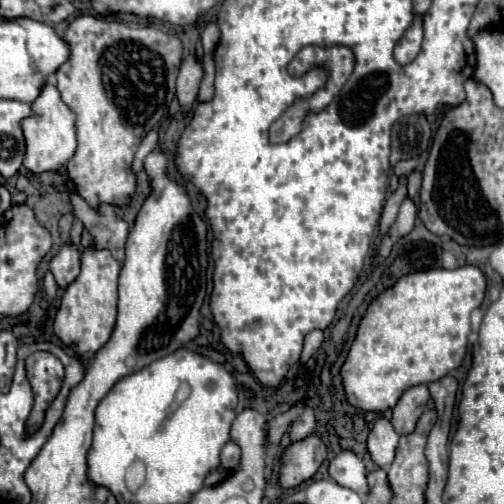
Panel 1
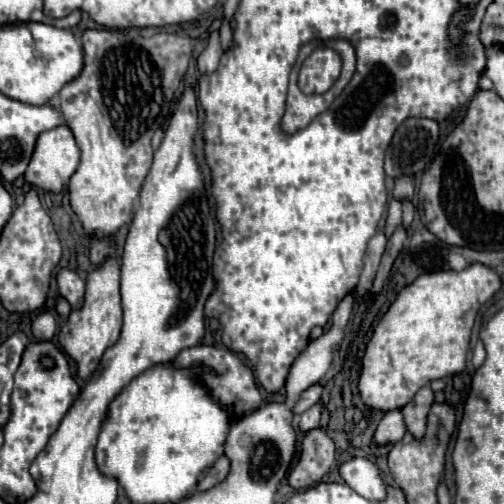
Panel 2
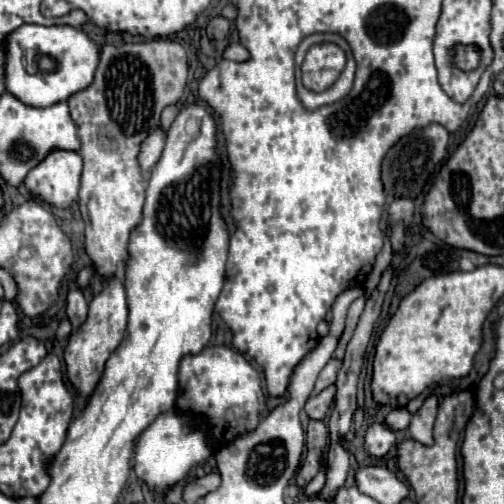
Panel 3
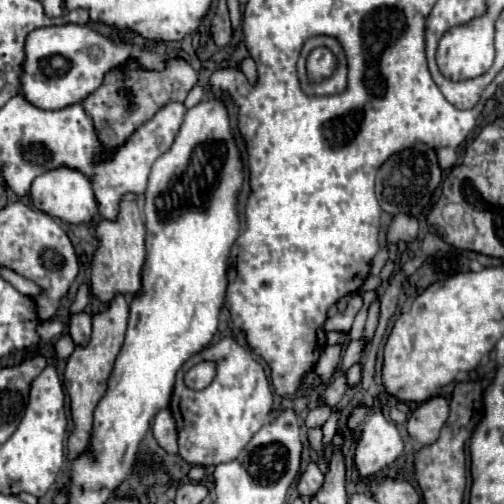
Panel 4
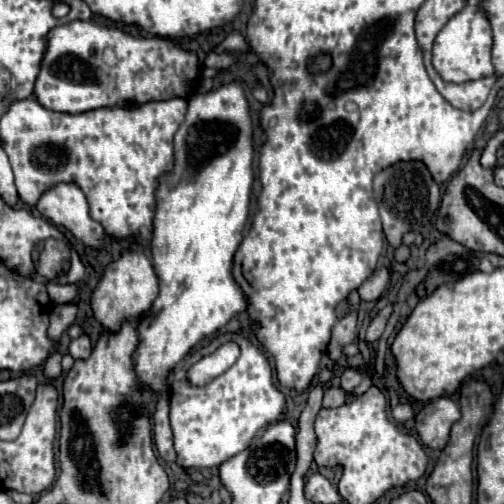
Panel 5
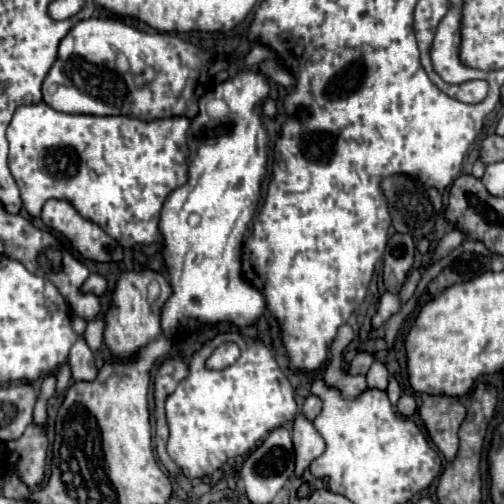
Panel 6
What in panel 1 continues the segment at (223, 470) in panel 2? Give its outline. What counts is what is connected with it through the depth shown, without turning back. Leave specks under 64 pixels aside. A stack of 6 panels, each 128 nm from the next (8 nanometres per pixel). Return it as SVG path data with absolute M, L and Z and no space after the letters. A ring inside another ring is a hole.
M228 442L224 448L222 448L222 468L224 470L234 470L236 464L240 464L240 446L236 442Z

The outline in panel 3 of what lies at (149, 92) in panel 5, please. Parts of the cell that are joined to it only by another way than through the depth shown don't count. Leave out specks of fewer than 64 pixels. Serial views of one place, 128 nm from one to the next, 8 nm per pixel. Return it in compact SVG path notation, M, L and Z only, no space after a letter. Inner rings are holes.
M24 24L12 36L6 36L6 56L6 90L28 106L52 106L92 84L100 60L100 46L80 28Z

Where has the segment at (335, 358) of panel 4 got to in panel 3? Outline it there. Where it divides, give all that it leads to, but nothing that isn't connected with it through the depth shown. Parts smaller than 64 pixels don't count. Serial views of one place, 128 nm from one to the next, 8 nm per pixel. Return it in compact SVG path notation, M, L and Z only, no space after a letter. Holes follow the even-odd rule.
M366 290L352 302L352 306L350 306L350 310L348 310L346 328L344 328L344 334L342 334L342 338L340 338L338 348L336 348L336 352L334 352L334 356L336 356L338 360L344 356L344 348L346 348L346 344L348 344L348 340L350 340L350 336L352 336L356 324L358 324L358 318L360 318L360 314L362 314L362 310L364 310L364 302L366 302Z

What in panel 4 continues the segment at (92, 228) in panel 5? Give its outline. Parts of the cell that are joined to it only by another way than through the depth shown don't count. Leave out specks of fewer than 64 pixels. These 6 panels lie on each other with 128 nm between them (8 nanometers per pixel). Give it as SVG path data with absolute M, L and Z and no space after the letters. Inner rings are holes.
M60 166L36 176L30 186L30 198L38 210L70 224L86 224L96 218L96 204L90 180L80 170L74 168Z

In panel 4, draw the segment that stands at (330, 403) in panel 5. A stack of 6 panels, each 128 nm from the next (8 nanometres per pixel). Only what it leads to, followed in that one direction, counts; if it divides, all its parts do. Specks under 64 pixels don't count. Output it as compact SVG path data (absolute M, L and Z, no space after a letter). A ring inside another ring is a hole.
M318 406L318 408L310 410L306 416L306 426L308 428L322 428L326 424L326 420L330 418L330 412L332 412L330 406Z

